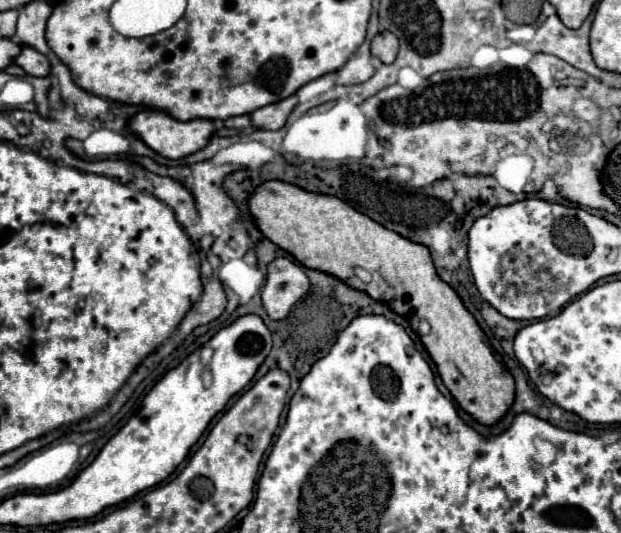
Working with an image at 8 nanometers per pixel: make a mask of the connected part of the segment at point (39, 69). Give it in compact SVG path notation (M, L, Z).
M22 47L22 53L16 57L16 65L20 65L28 75L46 77L50 73L50 61L40 51L32 47Z

